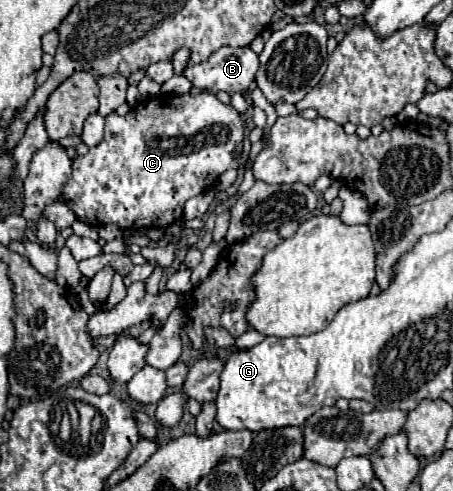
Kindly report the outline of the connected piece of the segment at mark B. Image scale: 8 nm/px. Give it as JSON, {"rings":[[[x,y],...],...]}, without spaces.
{"rings":[[[223,45],[215,53],[209,55],[209,59],[187,65],[183,69],[183,77],[187,77],[193,87],[203,89],[205,93],[219,93],[227,91],[233,93],[245,93],[249,85],[255,79],[255,73],[259,69],[259,59],[251,51],[251,47],[229,47]]]}

